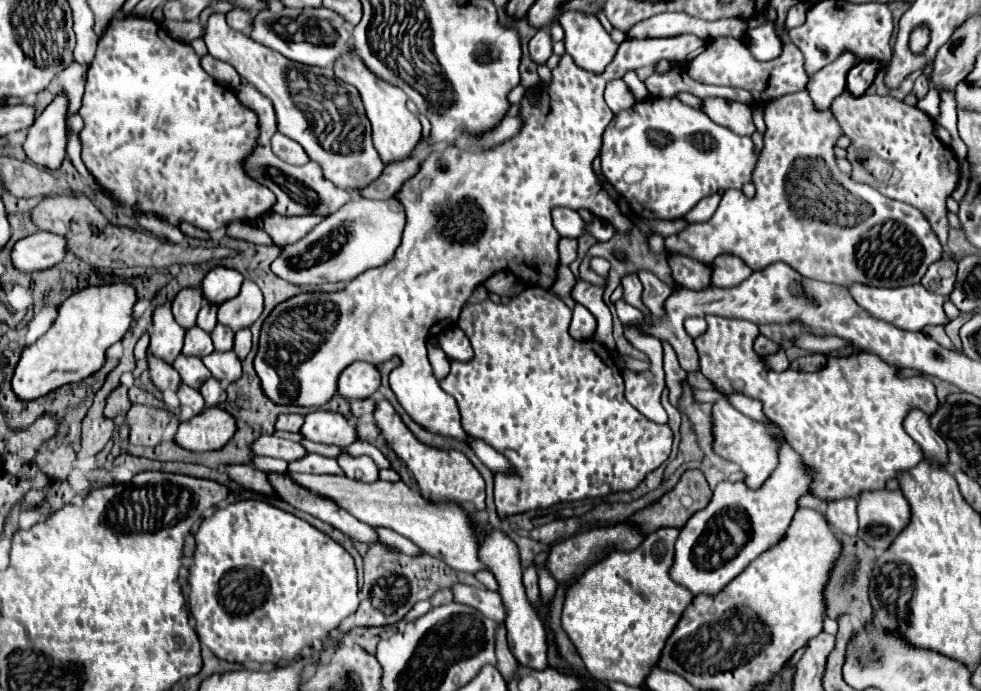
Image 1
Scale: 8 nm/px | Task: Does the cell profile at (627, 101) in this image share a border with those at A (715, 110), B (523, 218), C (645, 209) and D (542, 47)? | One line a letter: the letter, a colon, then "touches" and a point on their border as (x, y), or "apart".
A: apart
B: touches (604, 95)
C: touches (627, 109)
D: apart

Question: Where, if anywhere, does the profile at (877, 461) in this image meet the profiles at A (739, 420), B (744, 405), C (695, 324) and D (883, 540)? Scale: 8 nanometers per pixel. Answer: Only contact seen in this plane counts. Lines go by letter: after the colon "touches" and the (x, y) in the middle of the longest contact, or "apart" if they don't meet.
A: touches (778, 428)
B: touches (754, 398)
C: touches (705, 330)
D: touches (871, 490)

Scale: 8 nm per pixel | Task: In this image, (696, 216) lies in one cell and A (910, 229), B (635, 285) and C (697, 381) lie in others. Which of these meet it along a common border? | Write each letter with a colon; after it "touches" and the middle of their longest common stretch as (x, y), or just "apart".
A: touches (711, 216)
B: apart
C: apart

